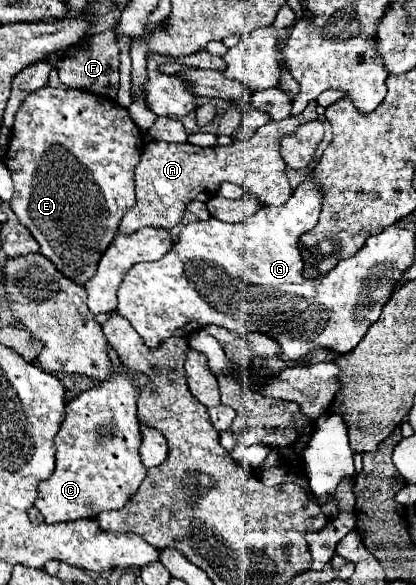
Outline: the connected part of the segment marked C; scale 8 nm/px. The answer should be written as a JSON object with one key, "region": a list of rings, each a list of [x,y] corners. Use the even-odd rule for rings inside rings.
{"region":[[[119,362],[111,366],[111,376],[107,380],[81,392],[65,406],[67,414],[61,424],[61,430],[55,436],[57,466],[47,480],[39,482],[37,498],[35,498],[35,508],[43,514],[47,524],[97,518],[97,514],[103,510],[123,508],[125,502],[137,492],[137,488],[141,486],[147,474],[139,458],[141,426],[137,418],[137,396],[141,388],[145,388],[147,384],[149,384],[149,376],[137,374],[135,370],[129,370],[123,362]]]}

